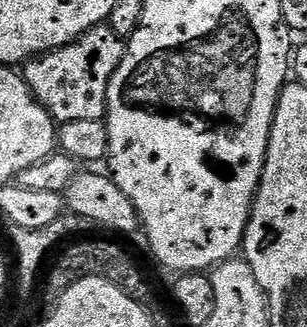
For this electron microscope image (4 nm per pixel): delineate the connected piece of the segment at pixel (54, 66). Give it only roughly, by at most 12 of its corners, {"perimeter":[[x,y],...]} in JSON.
{"perimeter":[[102,23],[21,75],[59,124],[103,120],[124,37]]}

